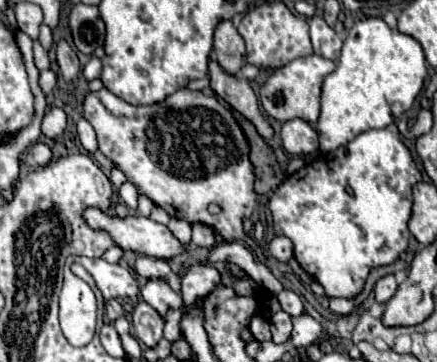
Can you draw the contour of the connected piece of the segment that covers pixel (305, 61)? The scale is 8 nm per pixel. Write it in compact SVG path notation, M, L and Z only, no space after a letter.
M309 55L309 57L301 57L301 59L293 59L291 63L275 69L269 79L261 85L259 91L259 101L263 105L263 109L267 111L269 117L285 123L289 119L303 119L309 121L311 125L319 119L319 97L321 97L321 83L325 79L325 75L335 71L335 63L319 57L319 55Z

